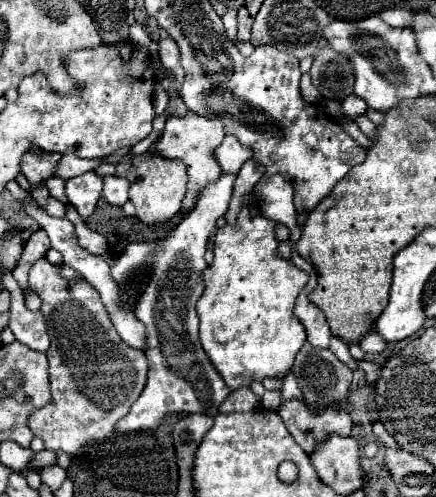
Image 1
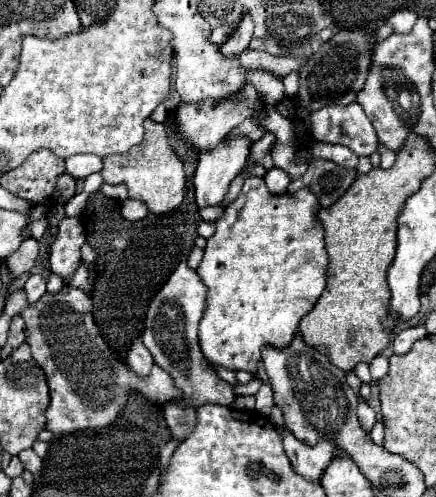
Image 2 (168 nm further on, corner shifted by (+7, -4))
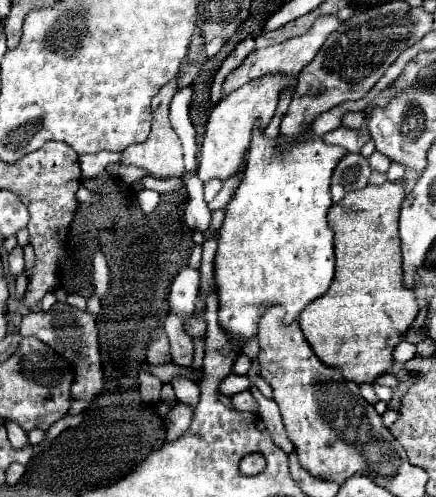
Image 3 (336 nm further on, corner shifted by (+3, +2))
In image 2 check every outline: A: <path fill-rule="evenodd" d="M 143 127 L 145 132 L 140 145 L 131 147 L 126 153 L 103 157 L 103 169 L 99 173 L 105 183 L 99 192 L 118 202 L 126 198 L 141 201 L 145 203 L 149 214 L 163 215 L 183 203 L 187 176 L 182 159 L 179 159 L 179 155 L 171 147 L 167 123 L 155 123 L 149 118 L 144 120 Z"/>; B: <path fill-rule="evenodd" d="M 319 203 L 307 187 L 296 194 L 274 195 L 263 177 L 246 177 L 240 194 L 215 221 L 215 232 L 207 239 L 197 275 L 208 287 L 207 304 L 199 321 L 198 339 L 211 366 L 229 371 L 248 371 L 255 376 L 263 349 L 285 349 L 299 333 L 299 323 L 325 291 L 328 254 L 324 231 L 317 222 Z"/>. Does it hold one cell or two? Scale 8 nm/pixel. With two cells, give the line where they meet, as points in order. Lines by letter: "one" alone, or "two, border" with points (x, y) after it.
A: two, border (105, 182), (124, 184), (127, 190), (127, 197)
B: one

